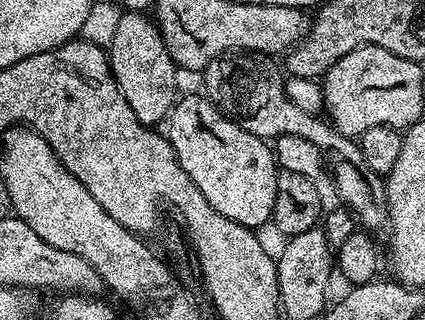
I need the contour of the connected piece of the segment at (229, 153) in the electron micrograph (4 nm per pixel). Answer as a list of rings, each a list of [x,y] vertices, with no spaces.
[[[203,94],[181,95],[172,105],[167,124],[166,135],[176,161],[218,214],[226,214],[226,218],[253,230],[271,221],[278,165],[265,141],[242,130]]]

